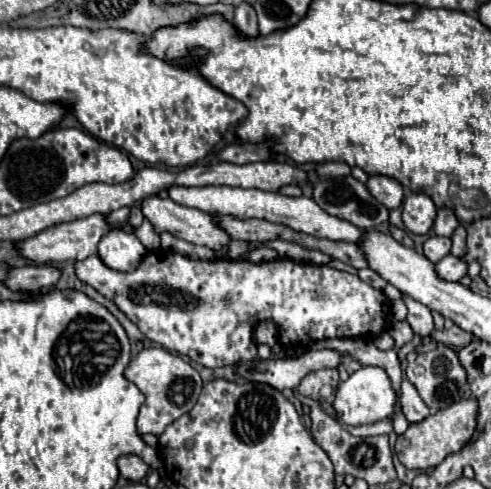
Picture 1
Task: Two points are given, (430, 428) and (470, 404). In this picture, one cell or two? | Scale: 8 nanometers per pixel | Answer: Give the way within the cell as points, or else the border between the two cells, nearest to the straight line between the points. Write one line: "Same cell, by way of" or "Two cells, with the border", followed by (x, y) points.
Same cell, by way of (439, 433)

